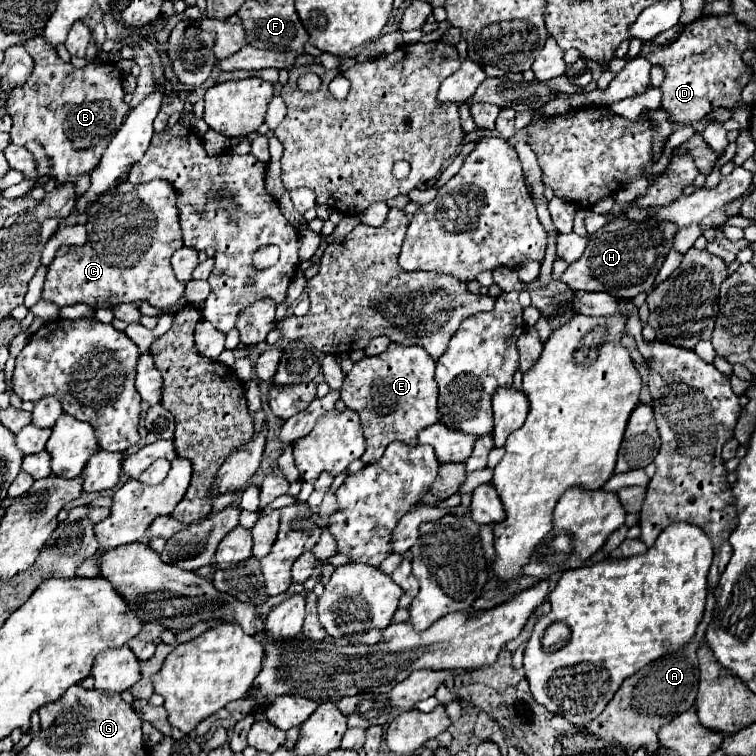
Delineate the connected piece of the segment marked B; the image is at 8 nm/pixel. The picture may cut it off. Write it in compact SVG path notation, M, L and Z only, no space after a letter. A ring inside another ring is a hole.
M33 37L25 41L23 47L35 59L35 67L27 83L11 89L7 99L7 115L13 119L9 131L11 141L19 145L39 141L53 161L51 177L55 177L57 183L77 181L97 167L113 133L117 133L123 117L129 113L129 105L123 101L123 75L113 63L105 61L93 61L77 69L73 63L61 61L55 47L43 37ZM41 83L45 85L43 89L39 87ZM41 91L47 95L43 95L45 99L39 103Z

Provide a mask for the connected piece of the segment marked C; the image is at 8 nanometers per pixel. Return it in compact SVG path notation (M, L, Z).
M153 179L149 183L131 185L129 181L119 185L117 189L101 195L95 203L87 209L87 233L89 241L83 247L67 247L63 245L53 263L49 265L45 287L43 287L43 299L57 303L59 307L85 303L91 307L107 307L113 309L121 303L133 303L139 305L141 301L151 303L159 309L169 309L177 303L177 299L183 295L185 285L177 281L173 269L171 269L171 255L183 247L181 241L181 227L179 227L179 213L177 213L177 191L169 181Z

